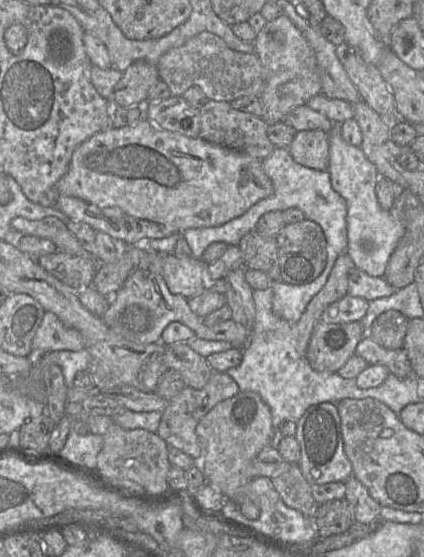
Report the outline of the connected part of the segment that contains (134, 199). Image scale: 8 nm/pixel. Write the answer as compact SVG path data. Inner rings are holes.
M142 118L133 125L99 131L74 150L69 170L56 184L56 207L68 219L85 222L94 230L125 244L168 237L189 228L220 226L273 194L273 185L263 171L262 161L199 137L186 137L161 129ZM114 206L121 207L125 216L120 219L110 216L108 209Z

